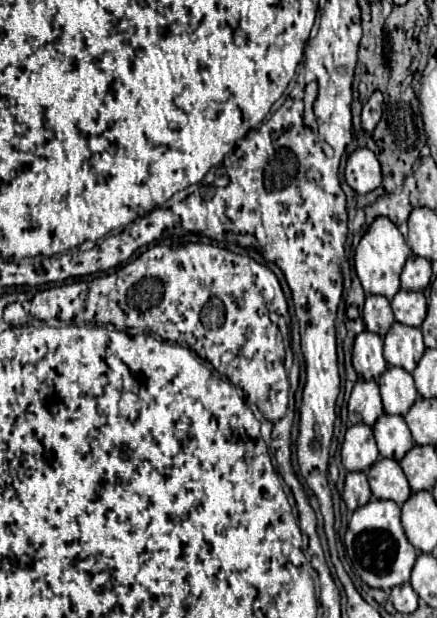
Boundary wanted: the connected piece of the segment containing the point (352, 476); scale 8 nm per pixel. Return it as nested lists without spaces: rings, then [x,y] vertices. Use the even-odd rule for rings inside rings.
[[[348,473],[346,475],[342,499],[350,511],[356,511],[358,507],[362,507],[362,503],[368,503],[372,499],[372,493],[370,493],[364,473]]]

